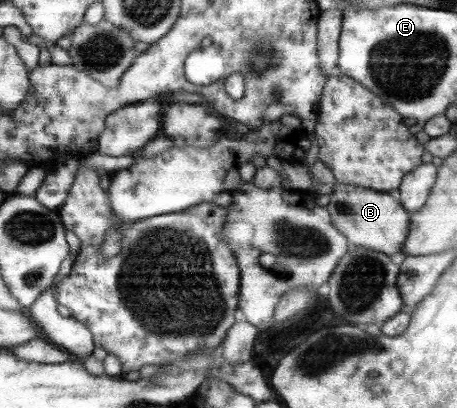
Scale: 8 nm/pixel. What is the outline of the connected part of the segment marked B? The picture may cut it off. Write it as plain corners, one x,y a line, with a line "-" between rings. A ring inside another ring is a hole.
335,184
332,191
330,194
331,201
326,206
326,209
331,211
333,226
336,226
336,229
348,238
349,245
371,248
371,250
392,255
394,259
400,259
400,250
409,230
409,212
403,208
396,194
376,192
348,184

